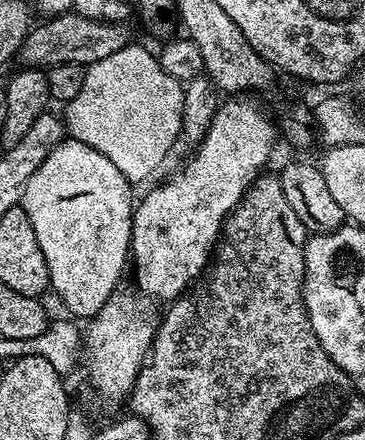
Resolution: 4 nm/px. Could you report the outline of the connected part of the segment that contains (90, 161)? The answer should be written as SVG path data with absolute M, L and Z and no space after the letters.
M68 137L42 161L38 169L26 181L22 206L30 225L34 225L34 237L42 245L42 257L46 257L46 269L51 290L64 302L69 316L87 321L97 315L109 299L117 294L116 286L124 275L124 266L130 263L132 245L133 184L110 161L102 157L98 149L90 149L82 141Z

